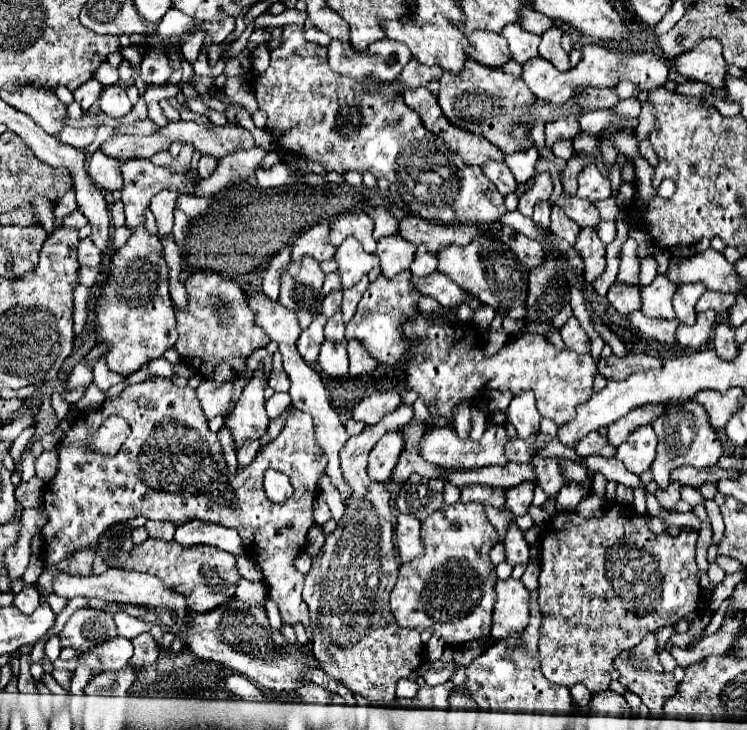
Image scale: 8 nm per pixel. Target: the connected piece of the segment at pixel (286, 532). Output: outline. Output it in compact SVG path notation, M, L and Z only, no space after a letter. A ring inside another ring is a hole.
M155 376L147 382L127 386L117 398L107 398L97 412L79 416L61 438L57 452L59 452L59 470L45 490L45 512L49 516L49 522L45 524L43 530L43 544L45 544L47 566L69 558L73 552L81 550L83 546L95 544L109 526L117 522L125 522L135 516L145 516L147 520L165 520L165 522L173 522L175 526L199 518L211 524L235 528L241 534L247 556L261 566L263 582L267 586L269 598L277 604L283 624L289 626L303 624L307 638L311 642L309 610L301 598L305 576L297 572L293 566L297 554L303 552L305 536L309 528L315 524L313 502L317 498L317 480L325 472L325 454L321 454L321 448L315 442L313 420L309 418L309 414L289 412L287 422L279 432L279 436L271 444L265 444L259 450L251 466L239 468L239 474L231 476L227 472L217 434L209 430L207 420L201 414L201 406L197 402L195 390L189 386L177 386L169 378ZM113 414L125 418L131 424L131 436L121 446L117 456L101 456L89 452L85 444L87 436L93 434L103 424L103 420ZM269 468L287 474L291 480L293 496L283 504L275 504L265 496L263 474Z

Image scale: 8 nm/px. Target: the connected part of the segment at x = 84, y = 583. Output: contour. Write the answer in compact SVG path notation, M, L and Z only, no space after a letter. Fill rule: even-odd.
M111 568L101 576L73 576L73 574L59 572L53 578L53 592L67 600L75 596L87 596L87 598L95 596L105 602L129 602L129 604L139 604L139 606L161 606L163 604L163 606L169 606L177 618L183 618L187 610L185 598L181 598L181 594L173 594L173 590L169 590L167 586L161 586L159 578L153 578L151 574L135 574L135 572L127 572L119 568Z

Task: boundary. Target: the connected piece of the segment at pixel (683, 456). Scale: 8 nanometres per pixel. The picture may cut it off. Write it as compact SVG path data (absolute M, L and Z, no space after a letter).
M691 400L683 402L681 406L669 406L665 416L653 422L653 428L657 432L659 446L657 446L657 458L651 466L651 474L661 488L669 486L669 472L673 468L683 464L697 466L697 468L715 466L723 454L723 446L717 438L717 432L709 426L709 416L705 414L705 410L701 410L701 406L697 406Z

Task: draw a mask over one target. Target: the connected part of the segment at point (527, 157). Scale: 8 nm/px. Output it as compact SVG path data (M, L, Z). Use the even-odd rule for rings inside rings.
M535 146L505 156L505 164L511 168L511 172L513 172L513 176L517 178L519 184L525 184L527 180L531 180L535 176L537 160L539 160L539 156L537 156Z

